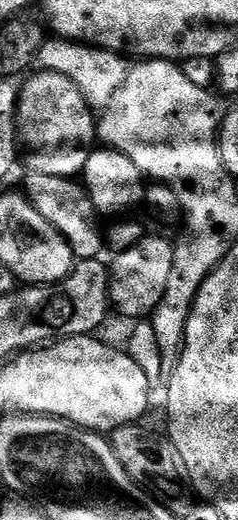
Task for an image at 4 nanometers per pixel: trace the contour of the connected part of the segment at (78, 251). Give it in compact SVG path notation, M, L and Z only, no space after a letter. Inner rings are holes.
M32 173L25 179L24 185L26 196L32 206L39 211L42 219L46 219L46 223L53 225L68 240L68 245L77 258L99 258L101 256L100 248L105 248L106 241L102 236L102 227L100 231L100 225L96 222L98 220L96 209L83 184L66 177Z

